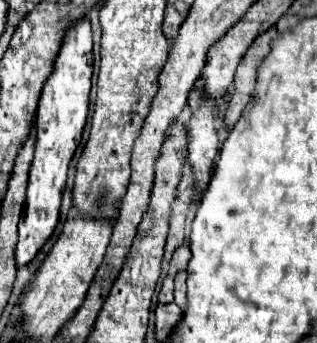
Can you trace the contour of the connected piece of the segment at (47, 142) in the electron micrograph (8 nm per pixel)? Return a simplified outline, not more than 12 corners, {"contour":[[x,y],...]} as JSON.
{"contour":[[90,19],[64,35],[36,111],[16,265],[58,223],[92,77]]}

